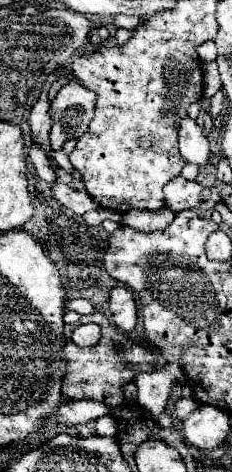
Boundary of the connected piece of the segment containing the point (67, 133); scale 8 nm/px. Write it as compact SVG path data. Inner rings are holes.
M69 82L51 100L51 150L57 152L67 140L79 140L93 118L95 94L77 82Z

